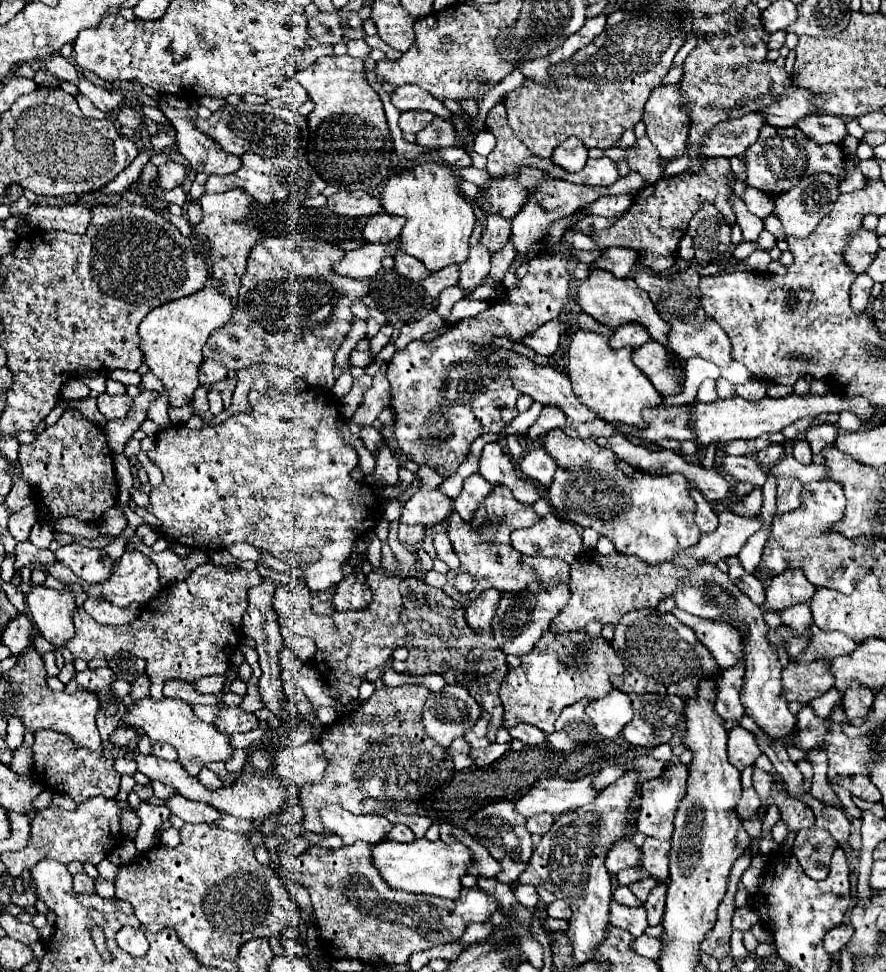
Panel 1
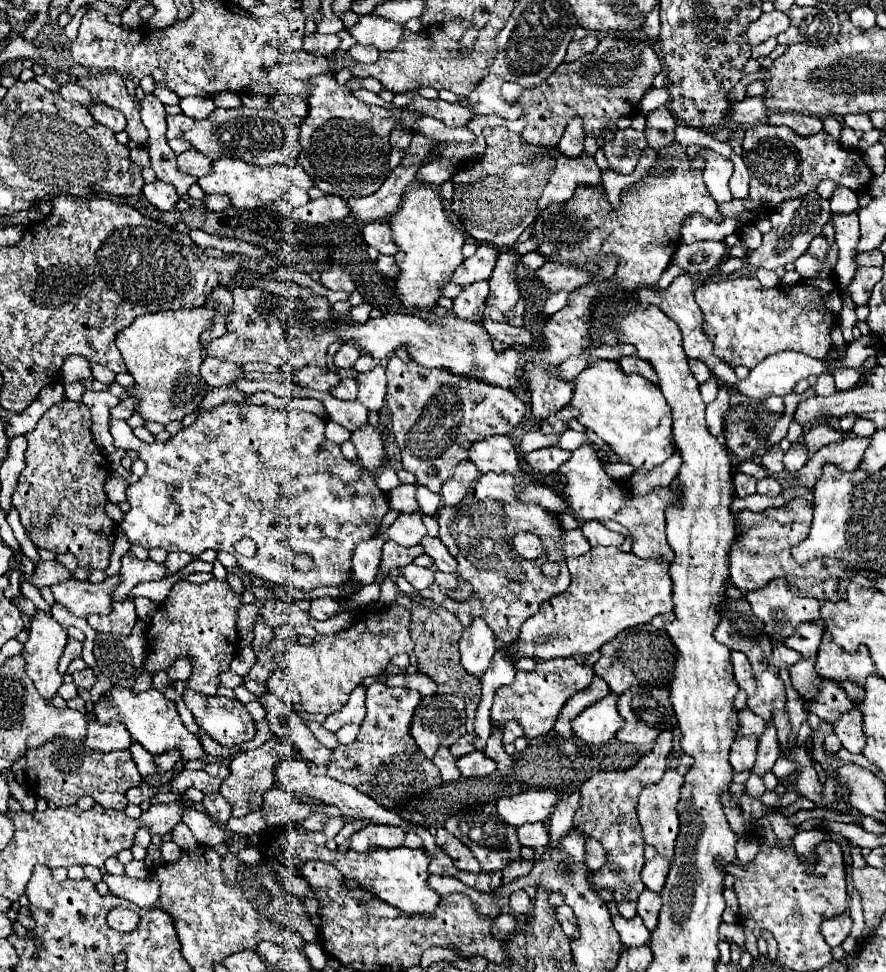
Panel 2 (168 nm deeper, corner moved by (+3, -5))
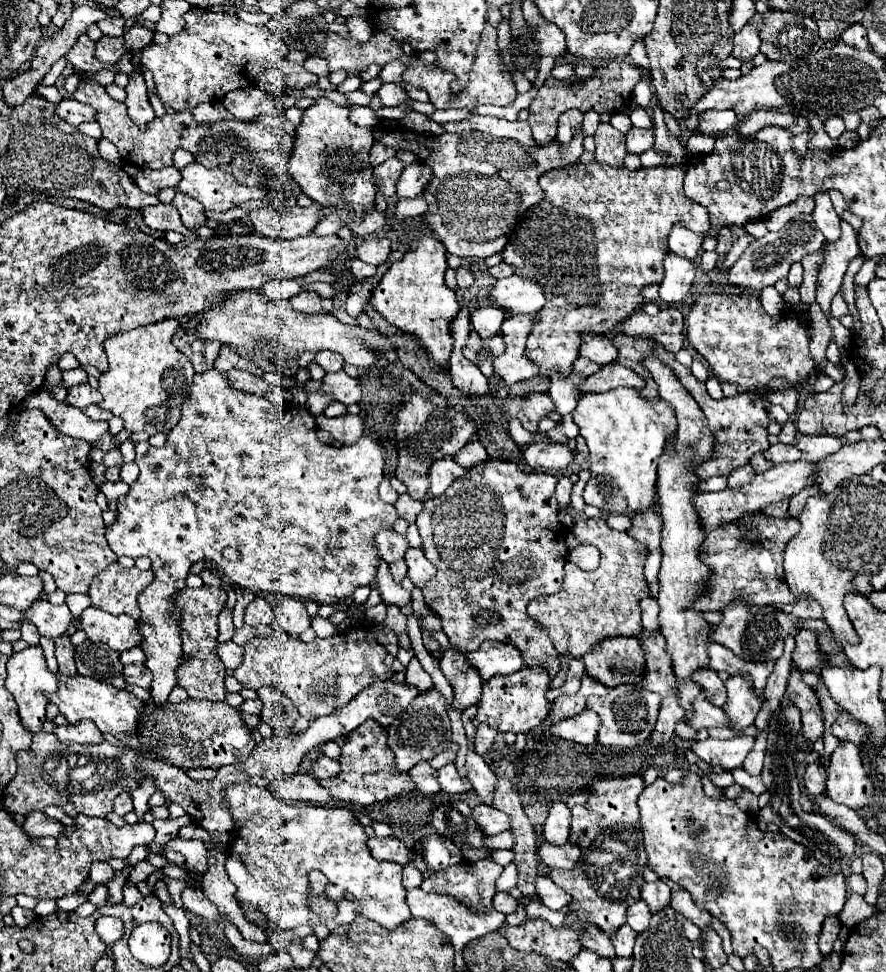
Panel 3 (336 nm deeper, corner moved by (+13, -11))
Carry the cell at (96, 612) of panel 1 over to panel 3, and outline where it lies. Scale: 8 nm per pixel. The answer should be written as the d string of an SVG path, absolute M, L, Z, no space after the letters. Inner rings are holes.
M91 606L83 610L79 622L91 642L103 642L117 652L125 652L141 644L141 636L137 632L135 618L127 614L113 616L109 612L103 612Z

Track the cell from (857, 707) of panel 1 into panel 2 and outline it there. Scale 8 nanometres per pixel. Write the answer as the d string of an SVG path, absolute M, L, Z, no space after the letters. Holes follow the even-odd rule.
M855 708L853 712L847 712L845 716L841 716L841 720L835 724L835 734L839 736L845 750L849 750L851 754L861 754L865 746L865 734L861 728L861 712L857 712Z

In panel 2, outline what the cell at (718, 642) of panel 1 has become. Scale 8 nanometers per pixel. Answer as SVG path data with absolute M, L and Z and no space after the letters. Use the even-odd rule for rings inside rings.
M731 652L731 662L733 662L733 672L735 672L735 682L741 690L745 690L747 696L753 696L755 694L755 676L753 676L753 670L751 670L751 664L747 660L745 654L741 652Z

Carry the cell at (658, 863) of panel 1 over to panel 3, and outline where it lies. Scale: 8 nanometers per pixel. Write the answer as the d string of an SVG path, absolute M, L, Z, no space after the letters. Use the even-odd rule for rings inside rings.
M663 880L643 882L643 886L641 886L641 898L651 908L651 912L659 912L659 910L663 910L669 904L671 890L669 890L669 886Z

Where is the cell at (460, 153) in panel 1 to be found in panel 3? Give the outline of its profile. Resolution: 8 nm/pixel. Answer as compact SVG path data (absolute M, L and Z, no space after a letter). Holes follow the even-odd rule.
M423 162L405 166L403 174L397 180L397 194L401 198L415 198L423 194L427 182L431 182L431 168Z

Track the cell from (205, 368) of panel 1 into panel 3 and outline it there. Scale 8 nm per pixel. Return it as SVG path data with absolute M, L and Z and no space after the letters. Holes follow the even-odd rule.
M229 370L225 372L227 380L231 382L231 388L239 390L239 392L247 392L247 394L265 394L269 392L269 384L265 380L261 380L259 376L253 376L245 370Z

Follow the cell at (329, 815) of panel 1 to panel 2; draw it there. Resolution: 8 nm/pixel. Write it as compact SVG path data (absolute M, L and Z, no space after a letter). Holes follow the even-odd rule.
M367 826L355 832L351 838L351 848L365 852L369 846L379 848L401 848L405 840L405 830L399 826Z

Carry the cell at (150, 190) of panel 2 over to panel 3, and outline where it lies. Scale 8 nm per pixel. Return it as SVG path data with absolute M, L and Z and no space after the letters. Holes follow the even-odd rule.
M155 204L141 208L143 220L153 230L175 230L183 232L183 224L179 218L179 212L173 204Z

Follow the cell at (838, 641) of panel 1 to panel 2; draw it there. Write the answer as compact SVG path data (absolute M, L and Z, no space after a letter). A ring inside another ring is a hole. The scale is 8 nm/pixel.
M777 644L777 646L773 646L771 656L765 658L765 664L781 670L781 668L789 668L789 666L791 666L793 662L797 662L797 660L801 660L801 654L799 654L799 652L787 648L785 644Z

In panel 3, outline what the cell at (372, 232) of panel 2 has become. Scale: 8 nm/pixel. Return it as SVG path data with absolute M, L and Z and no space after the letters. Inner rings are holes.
M369 236L369 238L363 238L357 246L357 258L367 264L373 264L373 266L381 266L383 262L387 262L389 254L391 254L389 238Z

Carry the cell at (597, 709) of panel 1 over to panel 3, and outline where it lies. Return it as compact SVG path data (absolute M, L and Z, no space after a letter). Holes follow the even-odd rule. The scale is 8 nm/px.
M583 710L581 714L551 726L553 736L583 746L597 744L597 730L599 730L599 716L591 710Z

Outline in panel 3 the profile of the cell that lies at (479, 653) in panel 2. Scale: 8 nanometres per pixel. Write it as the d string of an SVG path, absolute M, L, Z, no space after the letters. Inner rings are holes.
M449 646L443 652L439 666L455 690L453 708L465 710L479 702L483 678L479 678L479 670L475 670L475 666L467 662L467 652L461 652L461 650L455 650L455 646Z

